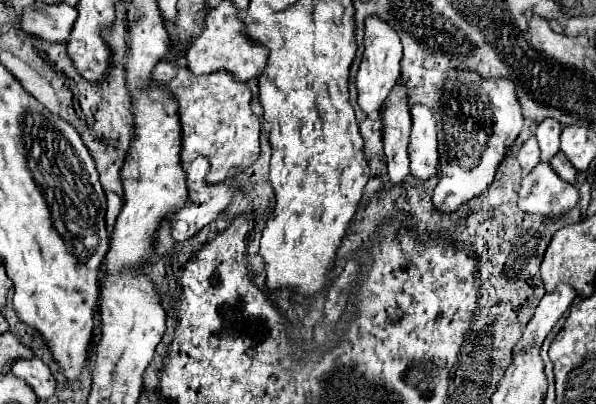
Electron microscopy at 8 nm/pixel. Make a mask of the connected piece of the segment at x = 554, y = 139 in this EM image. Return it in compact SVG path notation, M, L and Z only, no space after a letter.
M546 118L538 130L536 130L536 138L540 144L540 152L542 152L542 162L548 162L558 150L560 150L560 122L554 118Z

